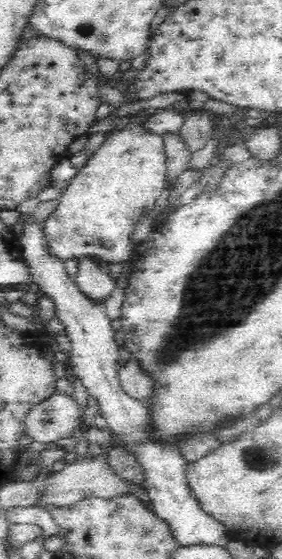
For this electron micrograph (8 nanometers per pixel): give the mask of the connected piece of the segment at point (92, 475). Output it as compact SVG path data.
M100 454L97 457L83 458L72 464L65 463L61 471L53 472L47 481L47 489L43 491L43 497L39 499L39 505L70 506L89 497L99 497L103 501L115 499L115 497L125 497L125 495L133 495L131 487L121 476L117 475L117 472L107 462L105 455Z

